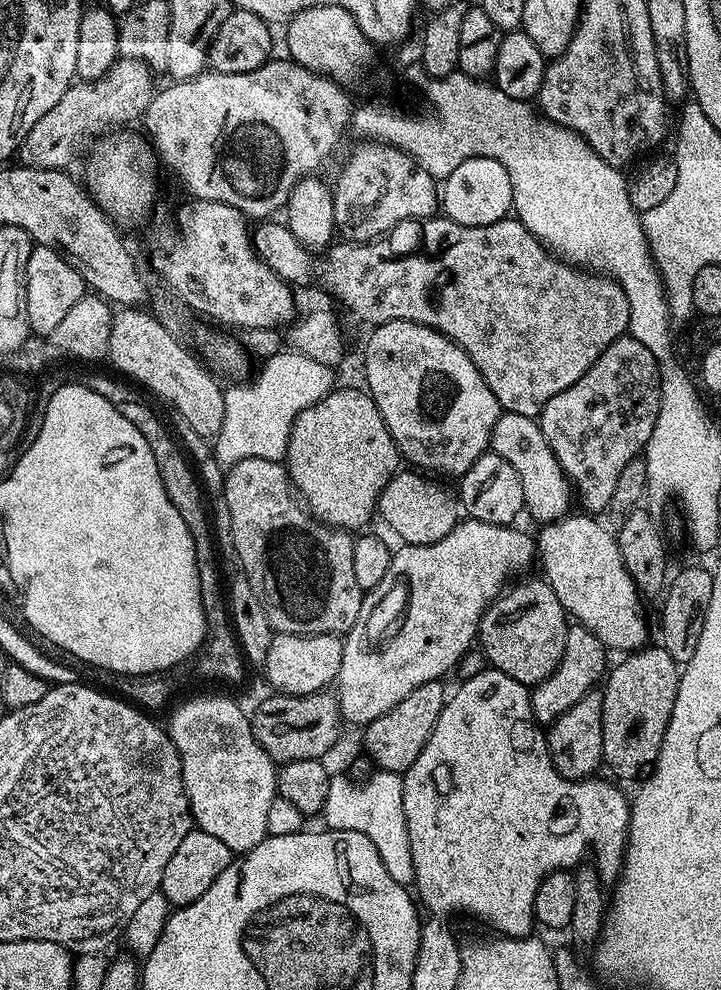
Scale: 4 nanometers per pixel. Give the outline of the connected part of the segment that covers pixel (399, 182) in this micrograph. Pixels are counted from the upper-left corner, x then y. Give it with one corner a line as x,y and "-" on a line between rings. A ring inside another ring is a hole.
357,143
348,161
331,185
335,231
339,239
354,244
379,241
383,232
404,224
407,220
423,222
438,212
438,184
405,152
388,144

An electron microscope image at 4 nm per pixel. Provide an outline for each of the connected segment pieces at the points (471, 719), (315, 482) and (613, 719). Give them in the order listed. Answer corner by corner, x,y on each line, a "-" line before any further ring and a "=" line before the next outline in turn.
485,666
478,674
461,679
456,693
449,695
444,701
442,714
438,714
438,722
426,742
422,746
422,754
414,758
414,766
410,766
403,773
404,786
404,813
406,814
406,826
410,838
410,854
414,858
415,891
421,905
428,907
431,914
447,913
455,917
457,912
469,912
480,920
485,920
492,928
497,928
501,937
509,940
520,940
523,936
531,936
534,932
534,894
538,894
538,886
552,872
572,870
581,863
584,851
592,847
596,851
594,867
600,874
601,881
615,882
620,879
620,869
624,867
624,848
628,844
628,823
630,822
629,797
624,797
620,788
611,784
611,779
600,781
596,779
567,780
558,774
554,762
548,753
548,741
546,732
541,725
536,723
532,713
532,694
529,685
510,678
510,674
502,674
497,668
=
341,388
325,394
317,404
310,405
298,414
289,434
286,453
288,479
298,493
303,507
315,519
345,530
360,528
377,511
383,488
401,467
402,457
394,438
367,391
=
645,646
625,655
621,659
624,661
607,673
602,684
603,763
606,768
608,764
613,777
621,776
624,780
643,777
646,770
655,765
670,714
674,710
674,698
678,698
681,669
674,658
666,654
664,647
652,647

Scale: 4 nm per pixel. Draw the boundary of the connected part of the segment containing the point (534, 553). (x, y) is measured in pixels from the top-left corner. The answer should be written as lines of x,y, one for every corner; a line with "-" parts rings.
464,518
457,522
444,538
428,545
405,543
397,547
392,554
389,577
404,576
408,583
408,609
404,612
404,621
400,629
388,640
388,645
381,652
367,652
360,648
359,627
350,629
343,637
342,666
336,675
334,695
340,701
340,714
345,721
359,726
367,726
382,714
394,710
406,694
418,690
426,682
444,678
448,671
455,669
465,656
468,648
477,639
480,630
480,619
488,605
509,587
510,581
517,574
524,574
538,556
538,544
520,529
520,526
491,524

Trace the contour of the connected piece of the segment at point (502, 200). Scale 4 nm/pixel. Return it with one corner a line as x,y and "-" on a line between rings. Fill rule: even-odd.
472,156
462,161
442,182
442,212
455,224
490,226
505,219
512,212
512,187
510,174
500,162
485,156

